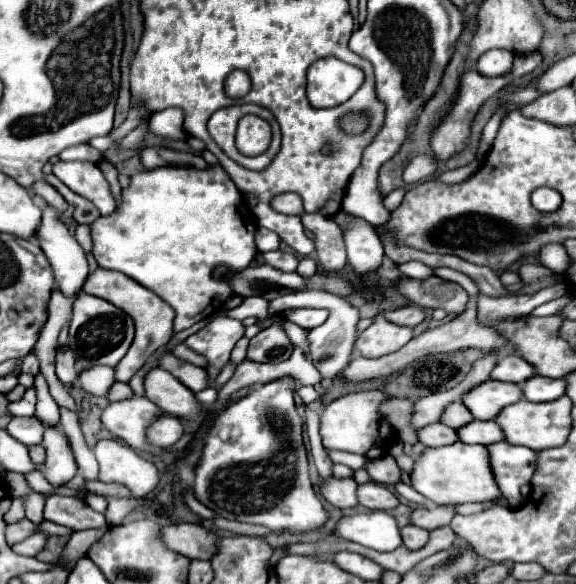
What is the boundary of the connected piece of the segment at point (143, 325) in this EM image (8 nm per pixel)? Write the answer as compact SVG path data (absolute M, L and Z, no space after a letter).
M96 268L96 272L88 276L88 280L84 282L84 292L100 296L100 298L112 302L114 306L118 306L120 310L128 312L128 316L132 316L134 326L136 326L136 336L134 336L132 348L128 350L128 356L124 356L124 360L120 360L120 364L114 368L118 382L130 382L130 378L136 374L136 370L140 370L146 364L148 356L152 356L152 352L166 346L168 340L172 338L172 334L174 334L172 332L172 322L174 322L172 306L168 302L160 300L160 296L156 296L152 290L144 288L136 280L124 276L122 272L112 272L112 270L104 270L104 268Z

